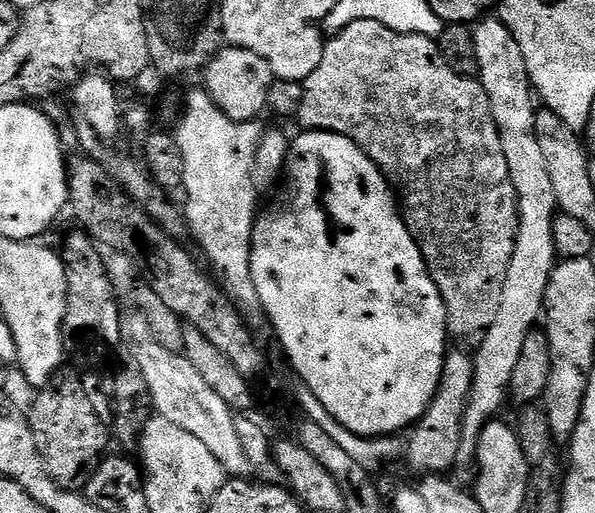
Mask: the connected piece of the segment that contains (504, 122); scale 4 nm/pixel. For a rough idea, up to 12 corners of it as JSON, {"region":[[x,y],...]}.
{"region":[[472,28],[478,77],[518,202],[502,302],[474,352],[457,465],[509,399],[558,257],[522,46]]}

